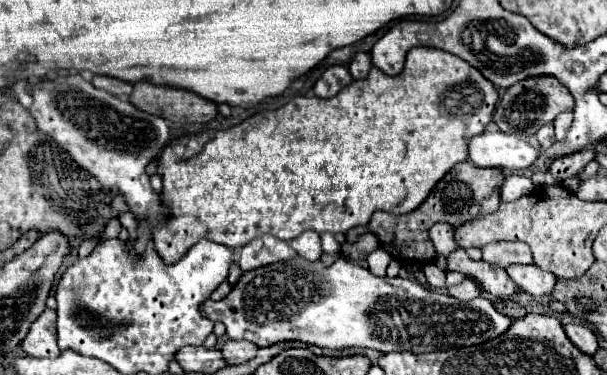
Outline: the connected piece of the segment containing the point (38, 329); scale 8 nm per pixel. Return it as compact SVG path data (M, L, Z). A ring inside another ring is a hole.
M45 309L43 315L31 325L31 331L21 343L21 349L29 357L57 357L61 349L57 347L57 331L55 331L55 311Z

